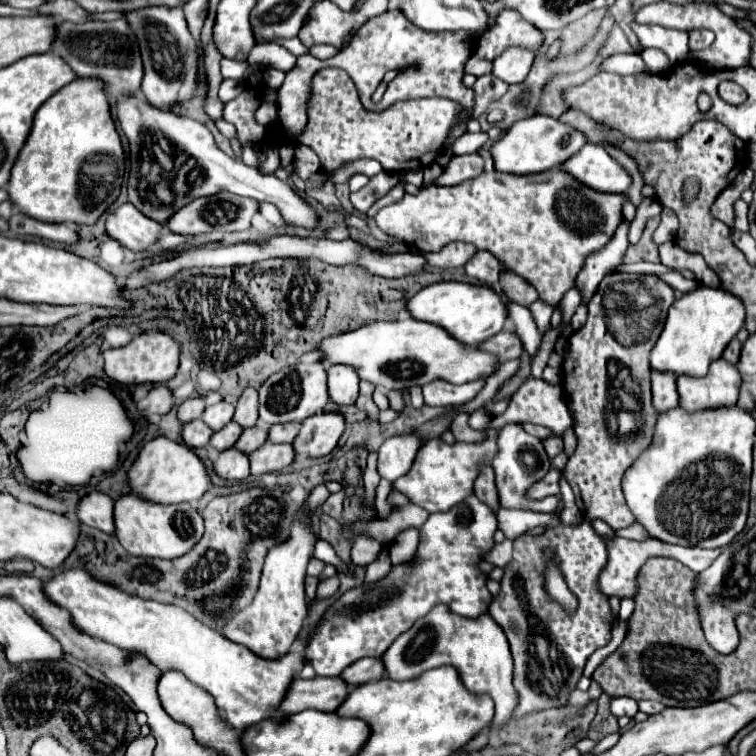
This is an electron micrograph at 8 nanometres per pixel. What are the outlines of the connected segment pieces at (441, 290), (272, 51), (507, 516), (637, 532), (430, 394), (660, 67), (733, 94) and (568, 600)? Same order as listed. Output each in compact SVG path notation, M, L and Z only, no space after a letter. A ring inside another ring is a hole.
M436 282L422 288L408 300L408 310L416 320L426 320L448 330L456 340L466 346L476 346L498 334L508 318L506 298L492 286L476 286L466 282Z
M258 44L248 56L248 64L256 68L276 68L288 72L296 64L296 56L278 44Z
M498 510L498 530L504 532L508 540L514 540L538 526L558 526L560 520L554 514L526 512L526 510Z
M634 522L630 528L624 528L624 530L616 530L616 536L628 538L628 539L648 539L650 538L646 528L640 526L638 522Z
M434 380L422 388L424 390L424 402L428 406L440 406L440 408L462 406L462 404L470 402L482 390L482 386L484 386L484 382L480 382L480 380L462 384L462 386L448 384L444 380Z
M657 48L644 49L640 56L644 60L645 64L655 72L665 72L671 66L666 54Z
M722 81L718 86L718 93L722 99L734 105L740 105L740 102L747 99L746 92L732 81Z
M548 562L548 566L546 566L546 590L548 590L548 594L550 594L558 604L562 604L568 612L574 612L574 610L576 610L578 600L576 600L576 596L566 588L566 582L564 582L560 570L558 570L552 562Z

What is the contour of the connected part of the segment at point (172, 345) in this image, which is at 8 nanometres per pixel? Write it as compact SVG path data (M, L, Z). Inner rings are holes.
M154 332L154 334L140 334L136 336L130 344L114 350L104 352L104 370L106 376L122 382L122 384L142 384L142 382L152 382L152 384L162 384L170 378L174 378L178 370L178 358L180 358L180 344L174 340L172 334L168 332Z

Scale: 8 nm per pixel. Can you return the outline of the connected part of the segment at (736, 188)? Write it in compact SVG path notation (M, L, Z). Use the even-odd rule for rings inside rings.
M746 168L742 174L738 174L738 178L734 178L734 182L720 194L720 198L714 202L712 206L712 214L714 218L722 220L728 226L734 226L734 202L740 198L740 194L750 188L754 182L754 172L750 168Z

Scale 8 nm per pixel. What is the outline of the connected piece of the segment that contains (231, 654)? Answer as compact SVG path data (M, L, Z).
M78 568L62 570L60 574L52 576L48 582L44 582L44 594L52 602L56 602L56 606L62 606L64 610L68 610L74 626L78 630L84 630L84 634L98 638L98 640L106 640L124 650L138 650L138 652L146 654L146 658L152 664L156 664L160 670L176 668L182 674L186 674L192 682L196 682L198 686L202 686L204 690L208 690L214 696L216 706L220 708L222 716L226 718L226 722L232 728L244 732L248 726L258 724L262 720L276 720L276 722L286 720L288 714L284 714L280 710L280 702L282 702L282 698L286 698L286 688L290 688L290 682L304 668L304 664L306 664L304 654L288 652L286 656L282 656L278 660L264 660L264 658L252 654L246 646L226 640L220 632L204 626L194 616L190 616L186 610L182 610L174 604L158 604L154 600L144 600L144 598L132 596L132 594L126 594L124 590L118 590L118 586L114 588L114 586L110 586L110 582L98 582L96 578L90 578L90 574L86 574L84 570L78 570Z

